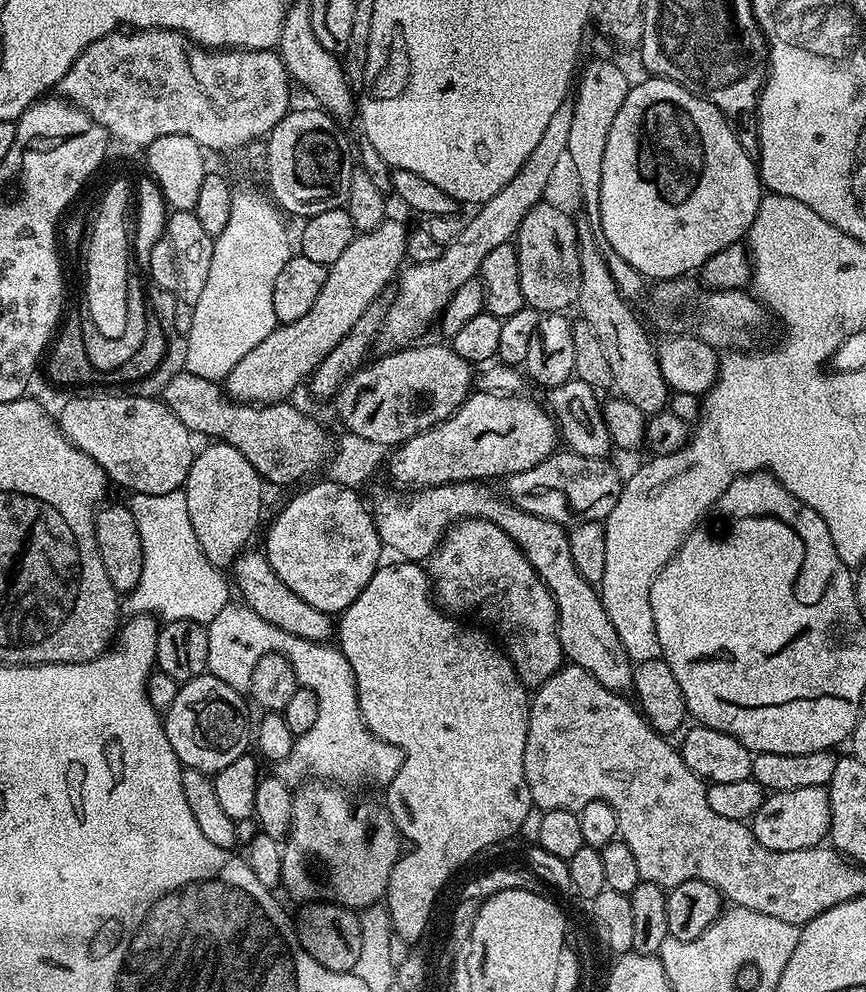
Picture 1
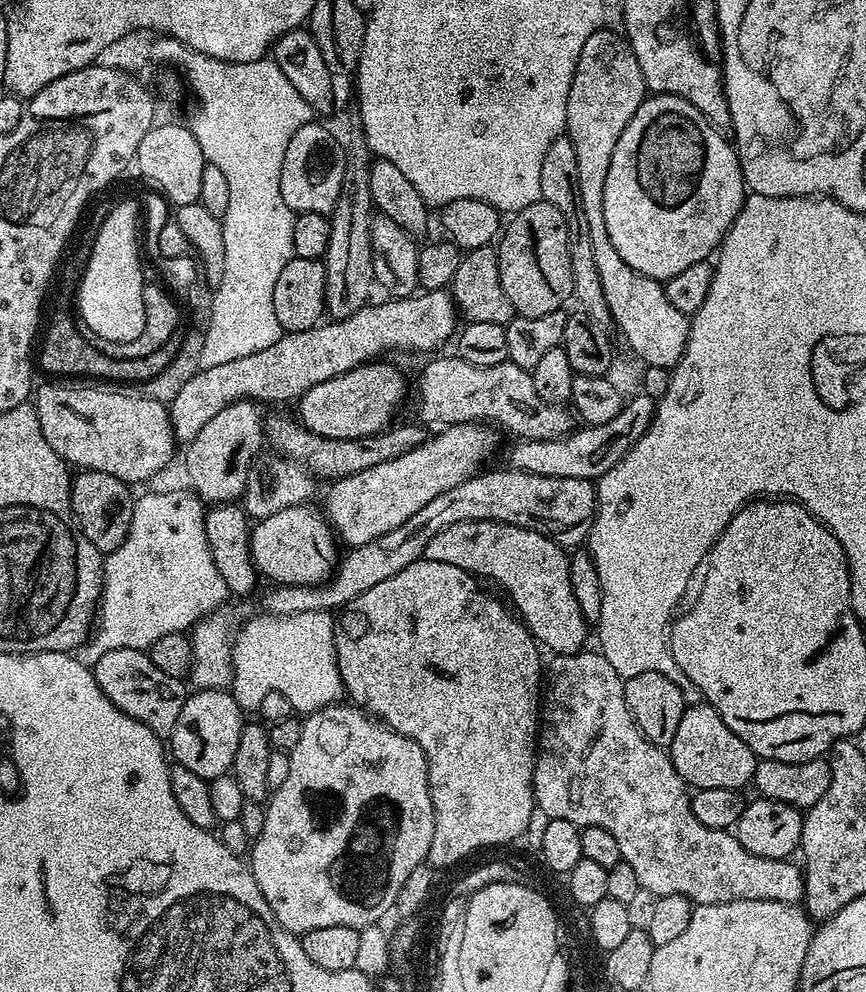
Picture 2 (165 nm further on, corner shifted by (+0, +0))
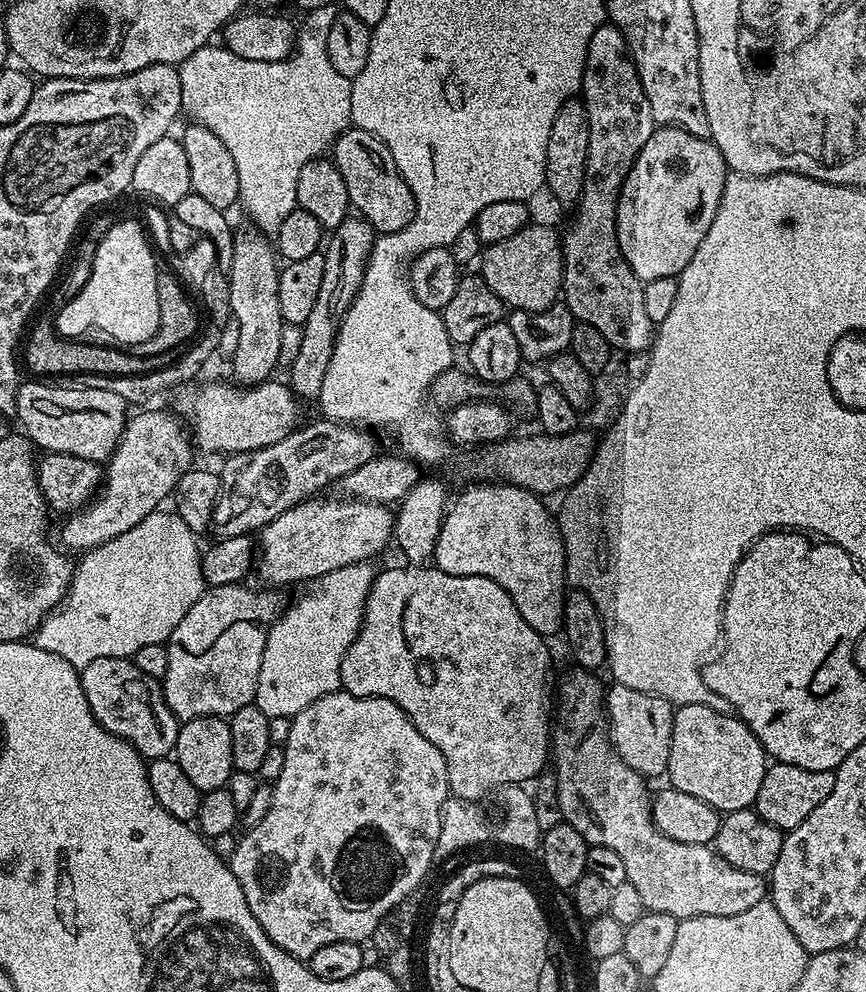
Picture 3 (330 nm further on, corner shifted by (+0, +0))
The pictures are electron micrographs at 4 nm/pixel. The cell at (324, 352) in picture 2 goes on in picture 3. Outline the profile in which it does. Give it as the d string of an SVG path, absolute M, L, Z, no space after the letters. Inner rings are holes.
M152 410L137 411L140 413L137 416L135 413L124 425L122 438L107 461L103 485L92 503L87 508L71 513L65 519L68 521L61 526L59 543L69 553L86 553L138 526L142 518L157 511L163 505L160 503L175 493L176 483L182 474L193 467L194 444L181 417L171 411L148 411Z

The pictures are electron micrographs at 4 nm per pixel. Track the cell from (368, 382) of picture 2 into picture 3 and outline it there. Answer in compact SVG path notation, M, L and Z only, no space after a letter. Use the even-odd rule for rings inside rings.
M273 378L271 380L264 381L263 384L254 384L251 386L237 386L235 383L232 383L233 385L204 384L201 386L201 388L196 388L197 386L184 386L175 393L174 399L176 399L177 408L175 408L175 411L179 413L179 415L186 421L187 427L190 429L191 439L194 441L195 447L199 449L199 451L201 448L201 450L204 452L224 452L223 454L231 454L234 452L253 452L262 446L274 446L274 442L282 442L282 438L286 438L288 435L290 435L290 433L296 431L298 425L301 423L301 401L298 399L297 395L292 391L291 387L289 387L287 383L279 384L278 380L279 379Z

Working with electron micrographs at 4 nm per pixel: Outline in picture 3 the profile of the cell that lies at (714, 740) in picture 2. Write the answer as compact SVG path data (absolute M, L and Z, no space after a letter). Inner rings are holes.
M682 704L673 711L674 730L670 742L670 762L666 773L671 787L682 790L682 794L690 794L693 798L702 798L711 808L721 814L737 812L743 808L752 808L758 798L758 789L762 787L762 778L770 763L758 738L739 716L727 716L718 710L710 710L710 706L701 704Z

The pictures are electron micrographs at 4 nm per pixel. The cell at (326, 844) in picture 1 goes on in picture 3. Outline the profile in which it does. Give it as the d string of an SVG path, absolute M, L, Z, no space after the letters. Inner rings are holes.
M343 690L331 692L306 706L292 717L290 734L282 745L285 761L282 772L271 785L272 805L266 810L266 818L258 822L258 826L247 829L237 842L237 849L230 861L234 878L242 886L242 894L246 894L246 902L250 906L250 914L258 918L258 926L266 930L270 942L274 942L282 950L286 950L297 960L308 961L318 950L318 946L326 946L329 942L346 942L355 940L364 942L395 904L400 904L417 891L416 887L424 880L428 867L433 867L432 855L434 844L438 841L440 820L443 818L443 804L450 797L448 790L448 771L446 758L442 758L442 750L434 746L410 722L410 718L394 702L386 698L373 696L355 696Z

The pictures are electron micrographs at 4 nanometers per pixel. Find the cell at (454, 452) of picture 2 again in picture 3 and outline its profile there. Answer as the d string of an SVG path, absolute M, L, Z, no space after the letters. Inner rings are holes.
M309 498L294 505L286 514L278 514L274 522L270 522L258 532L258 572L265 580L265 585L296 584L299 580L315 582L321 576L330 574L339 568L351 564L362 564L371 561L388 542L393 539L394 512L391 507L365 500L351 498L335 498L336 500L320 500L324 498Z

